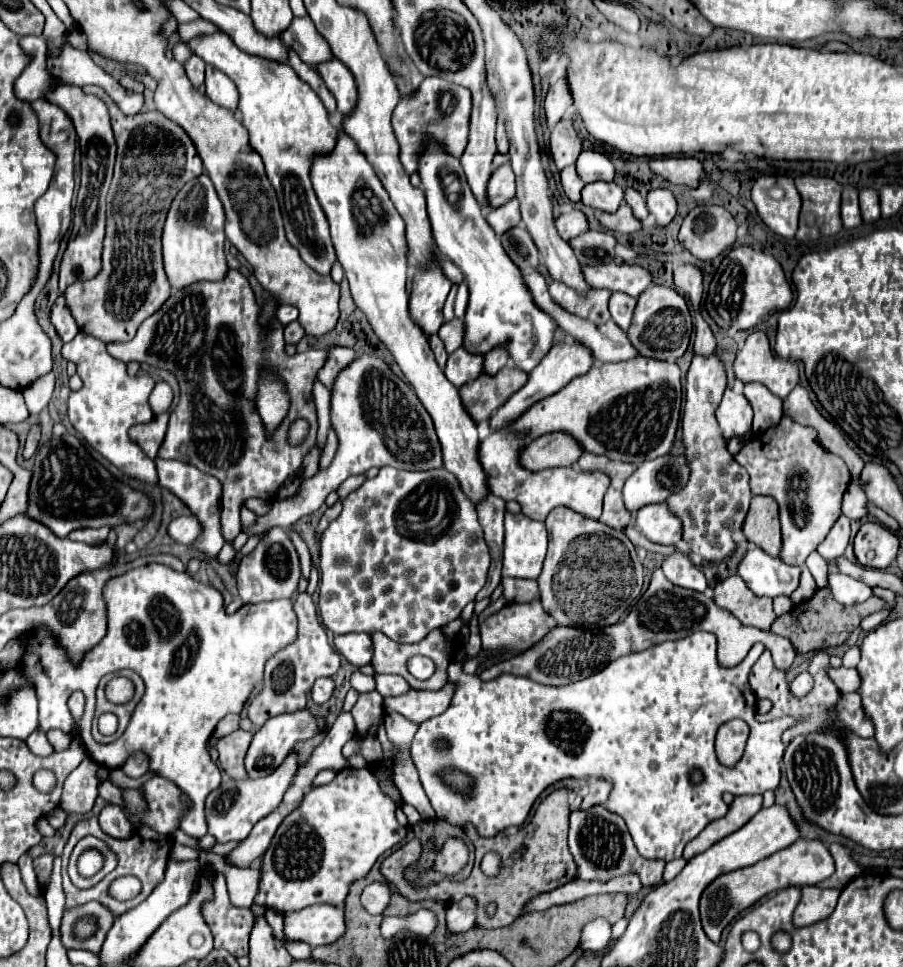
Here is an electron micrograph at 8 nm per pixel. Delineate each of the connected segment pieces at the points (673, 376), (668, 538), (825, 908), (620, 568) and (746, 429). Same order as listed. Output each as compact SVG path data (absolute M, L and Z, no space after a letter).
M638 356L628 362L592 366L588 374L532 404L508 428L518 434L526 432L528 440L550 432L566 432L578 440L584 452L642 464L670 452L680 424L680 416L676 416L680 398L680 368L664 360Z
M666 502L650 504L636 512L634 526L652 542L676 546L682 542L682 522L674 516Z
M804 886L802 900L796 906L794 916L792 916L792 924L796 928L804 928L804 926L816 924L818 920L830 916L836 908L838 896L840 896L840 890L836 890L836 888Z
M564 506L554 508L548 514L546 530L550 544L542 574L536 580L546 612L554 616L560 626L576 626L582 630L600 630L622 620L642 590L642 566L638 562L636 548L626 538L626 534L602 524L600 520L580 516L578 512L572 512Z
M726 390L716 410L716 422L724 440L730 438L744 438L752 432L752 408L744 394L734 390Z

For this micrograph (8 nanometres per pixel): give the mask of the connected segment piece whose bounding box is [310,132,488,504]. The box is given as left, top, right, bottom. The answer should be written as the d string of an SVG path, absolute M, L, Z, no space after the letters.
M344 132L338 136L336 148L328 156L314 158L312 184L316 196L328 216L332 242L338 254L338 262L350 282L350 292L356 306L370 320L376 336L386 344L412 384L416 396L434 420L436 434L442 446L444 468L452 472L468 498L478 504L486 494L486 474L478 464L478 432L474 420L464 410L458 390L446 380L442 368L434 360L428 346L428 336L408 314L408 244L404 236L404 220L394 208L388 192L370 168L364 154L360 154L356 142Z

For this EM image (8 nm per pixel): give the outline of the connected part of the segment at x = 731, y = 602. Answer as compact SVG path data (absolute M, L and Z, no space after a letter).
M730 576L714 588L714 602L720 608L732 612L742 624L756 626L760 630L770 630L776 614L772 610L772 598L754 596L750 588L740 580L740 576Z

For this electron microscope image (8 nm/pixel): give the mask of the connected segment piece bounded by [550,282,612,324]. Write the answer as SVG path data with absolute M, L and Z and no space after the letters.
M550 282L550 296L568 312L580 314L582 318L592 320L594 324L604 324L610 320L608 298L610 290L606 288L590 288L588 294L576 294L562 282Z

